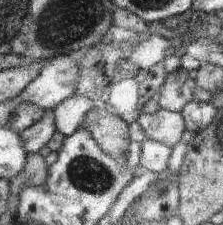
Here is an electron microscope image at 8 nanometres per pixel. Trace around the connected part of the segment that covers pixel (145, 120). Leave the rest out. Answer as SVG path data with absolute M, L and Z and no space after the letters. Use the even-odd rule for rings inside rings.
M160 109L154 114L140 114L137 123L146 129L147 139L174 147L181 141L185 123L180 113Z

